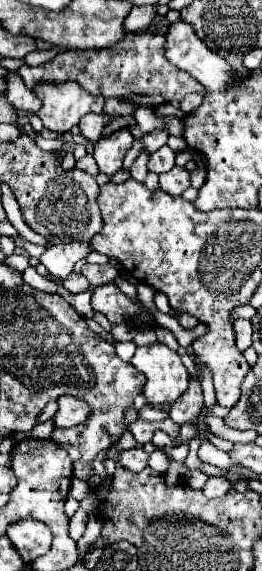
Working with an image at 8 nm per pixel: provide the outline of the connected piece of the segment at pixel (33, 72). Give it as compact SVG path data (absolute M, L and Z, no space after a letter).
M128 33L124 35L122 41L118 41L112 47L84 49L84 51L70 49L70 51L58 53L52 61L44 65L38 65L38 67L22 65L18 69L18 75L22 77L28 89L34 89L36 85L50 83L50 81L54 83L74 81L92 95L118 97L140 107L150 107L150 109L162 103L182 101L188 93L204 95L204 87L196 79L192 79L190 75L174 67L164 57L165 41L165 35L159 33Z

